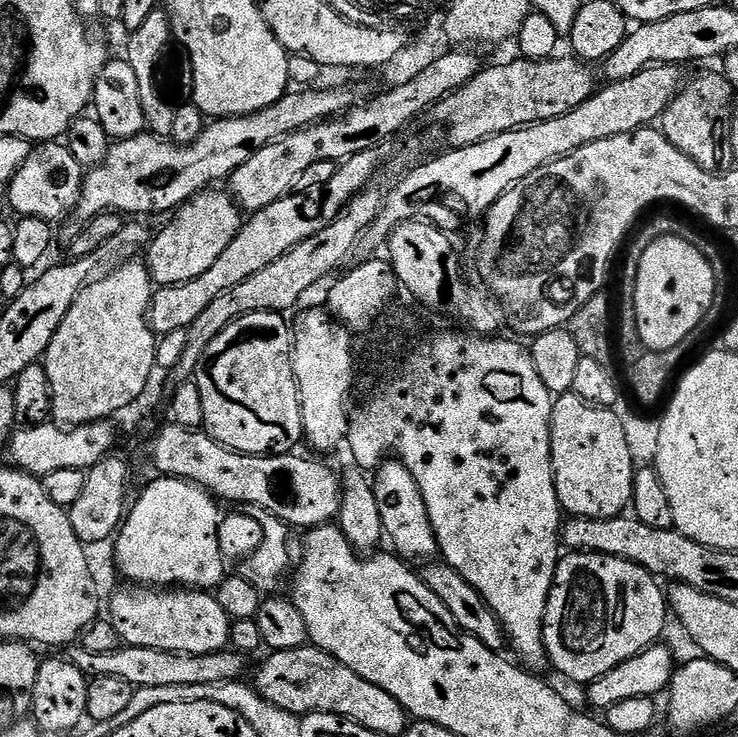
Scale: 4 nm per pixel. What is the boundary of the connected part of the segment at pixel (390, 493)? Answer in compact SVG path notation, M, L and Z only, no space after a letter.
M399 458L385 459L375 469L372 489L378 502L378 514L382 514L384 535L387 543L390 542L396 547L393 548L395 555L408 562L431 561L438 552L436 535L430 522L430 514L426 510L426 502L422 498L422 490L418 490L418 482L414 482L414 474L406 470L406 466Z

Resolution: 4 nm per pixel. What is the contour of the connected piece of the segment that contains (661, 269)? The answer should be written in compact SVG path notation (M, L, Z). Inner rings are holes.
M668 235L652 240L638 262L634 306L638 334L650 352L681 347L683 340L703 322L718 295L714 270L710 270L710 262L695 243Z

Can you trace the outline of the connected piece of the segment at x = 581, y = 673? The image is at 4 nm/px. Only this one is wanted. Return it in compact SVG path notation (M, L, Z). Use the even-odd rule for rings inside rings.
M568 552L561 555L560 563L556 565L554 582L548 595L548 605L544 615L544 648L548 651L548 664L551 667L556 667L566 679L573 680L574 683L581 684L581 686L587 686L592 681L602 678L602 674L614 670L614 666L634 658L642 650L649 648L651 644L657 643L663 637L660 635L664 632L664 623L667 622L668 618L670 620L670 607L666 599L666 592L664 588L660 589L660 584L661 581L653 576L651 572L647 572L642 566L638 566L629 560L603 556L597 552Z

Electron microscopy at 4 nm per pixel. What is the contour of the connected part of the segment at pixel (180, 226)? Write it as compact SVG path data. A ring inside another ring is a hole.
M205 190L193 200L175 209L172 221L153 235L147 247L146 263L148 272L157 285L181 284L198 278L198 274L206 274L210 266L222 255L222 250L230 246L230 242L240 232L242 209L227 191Z

